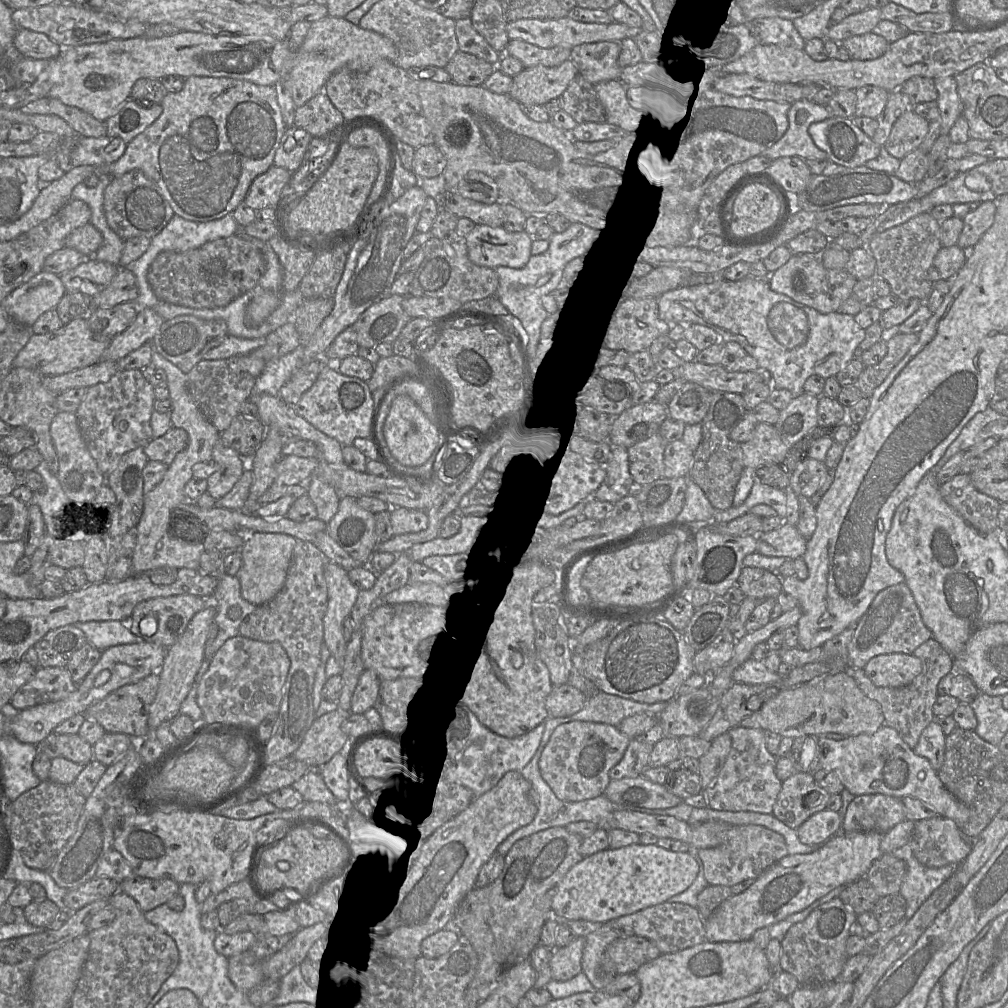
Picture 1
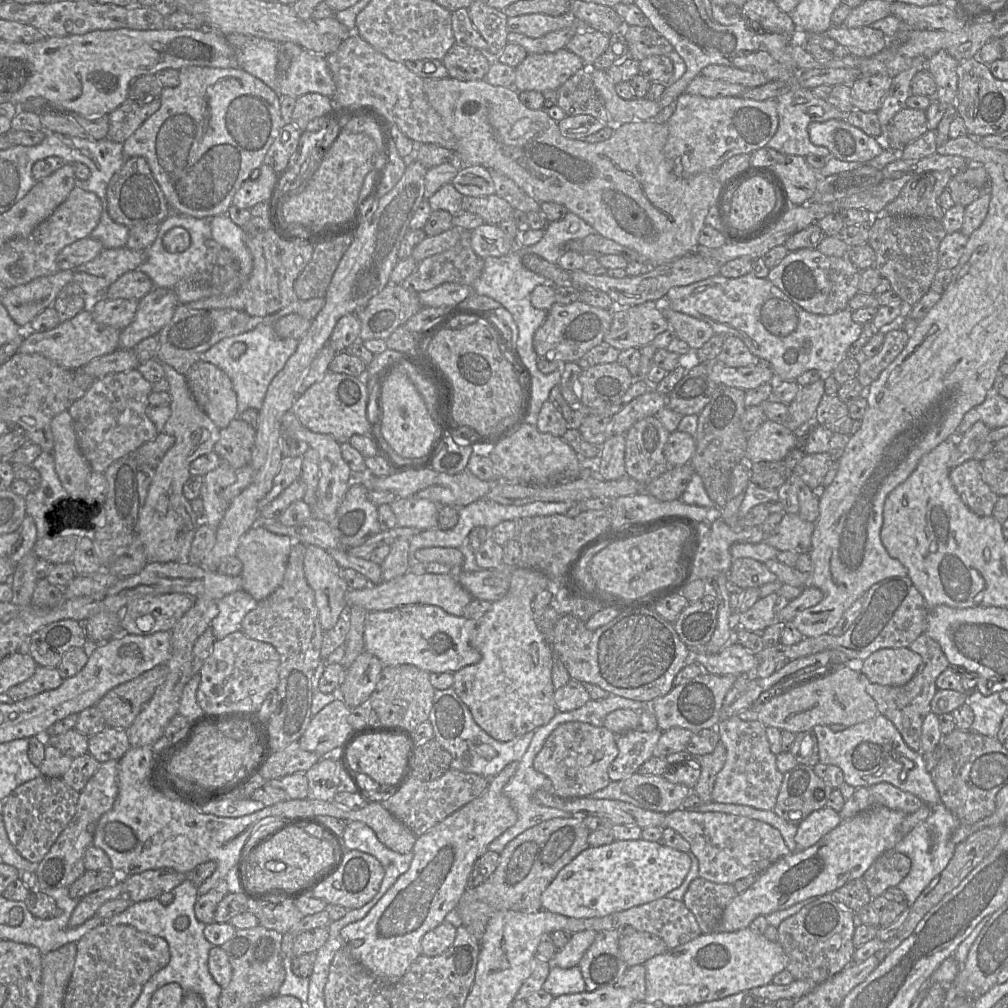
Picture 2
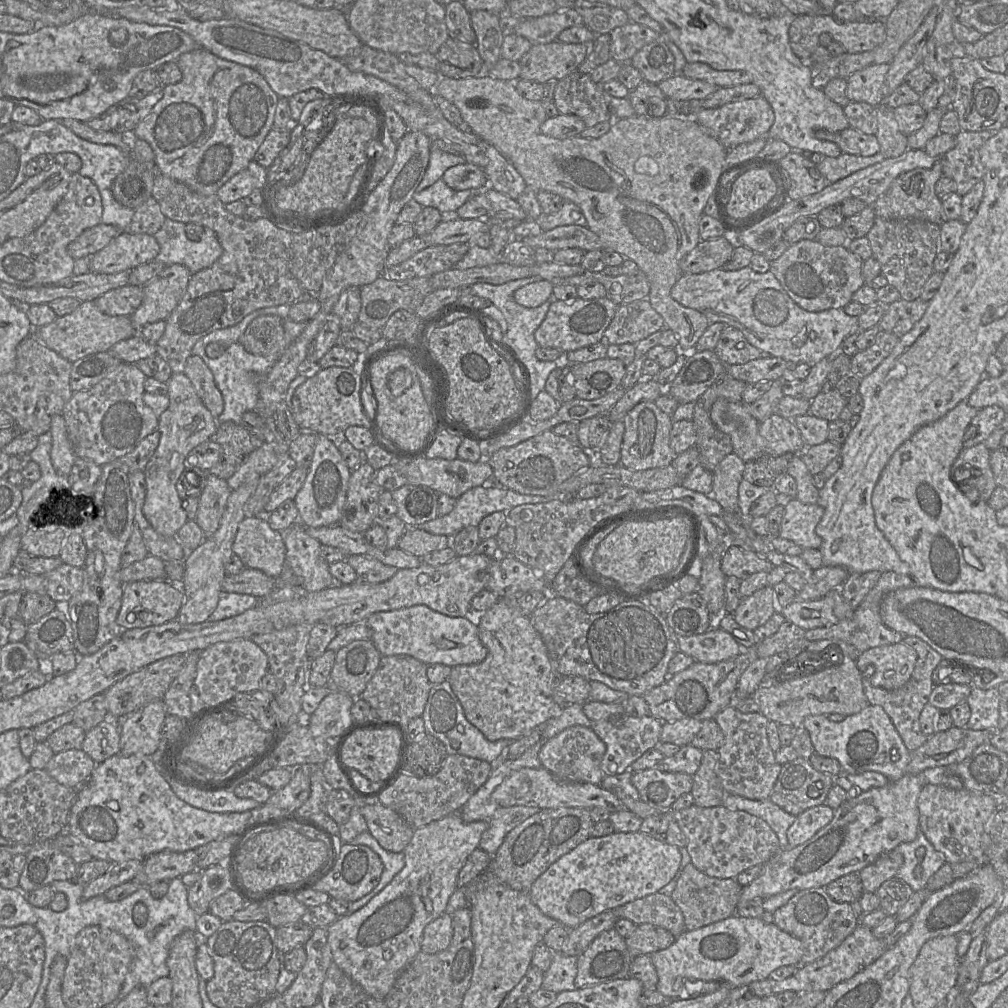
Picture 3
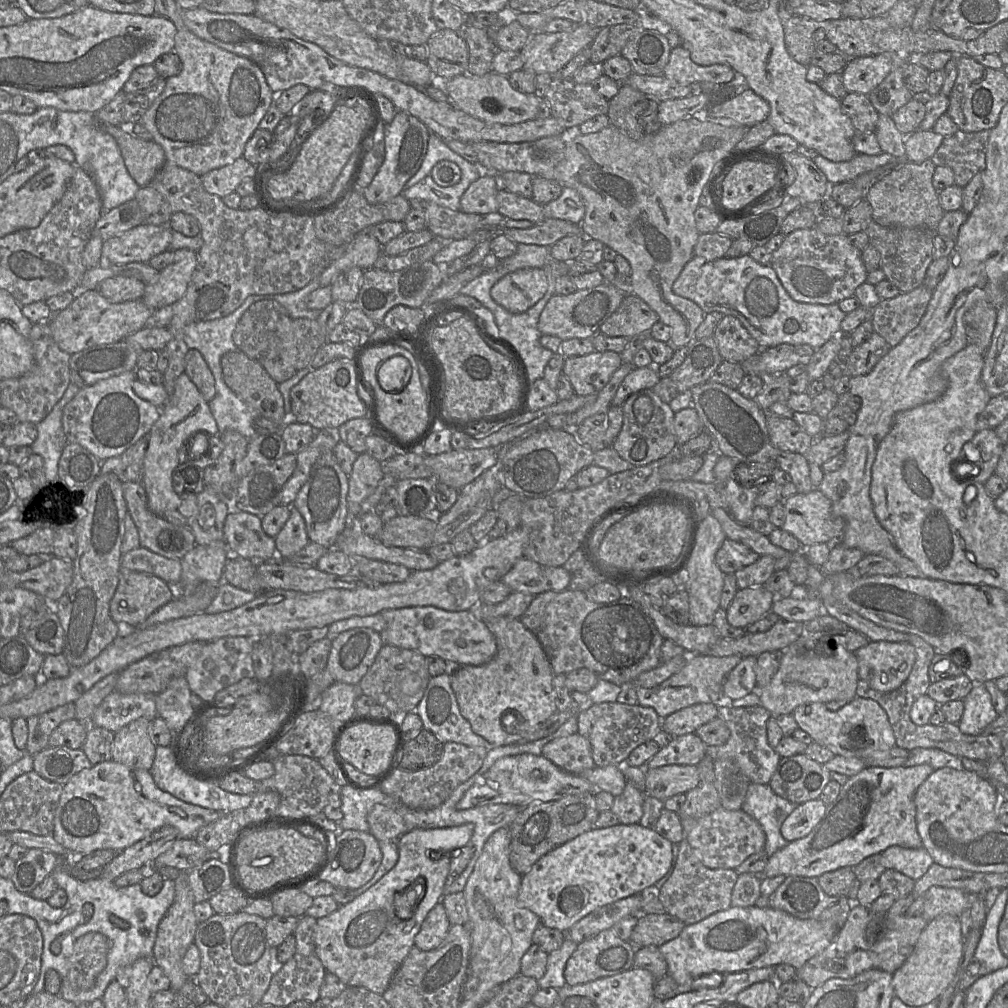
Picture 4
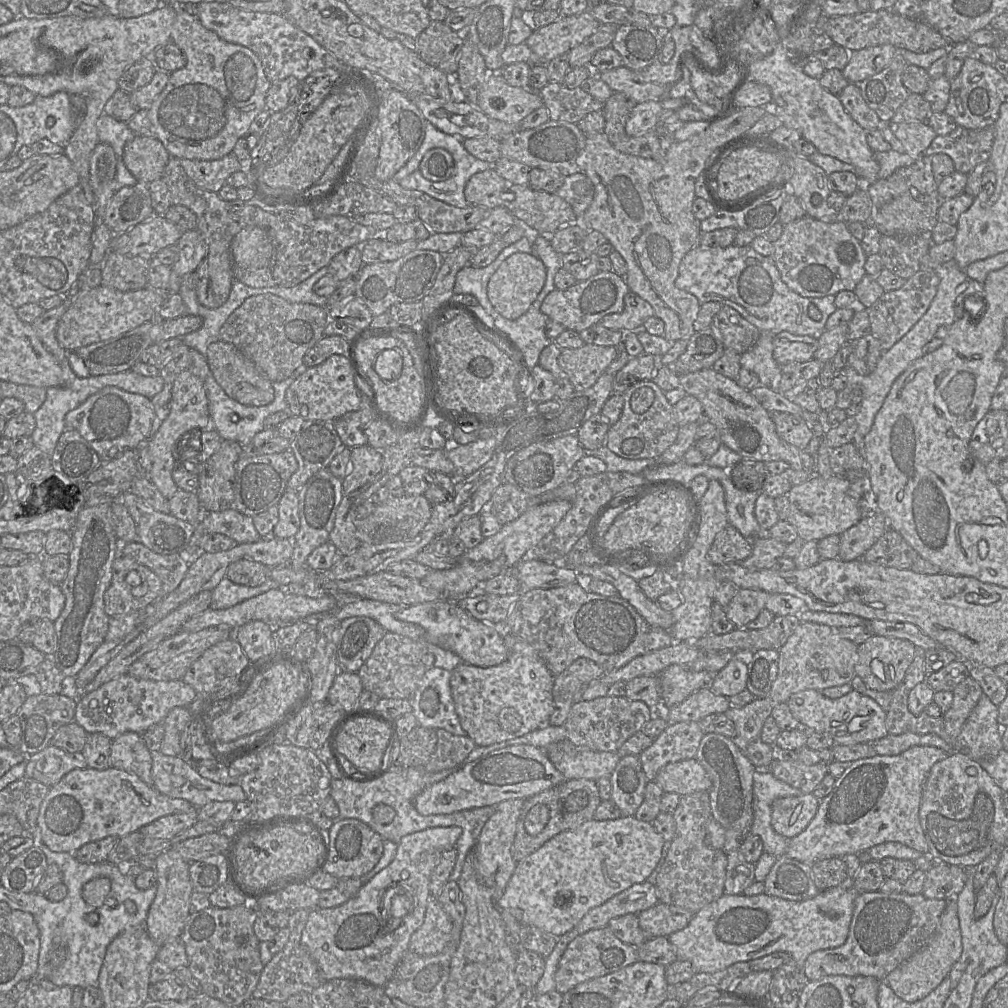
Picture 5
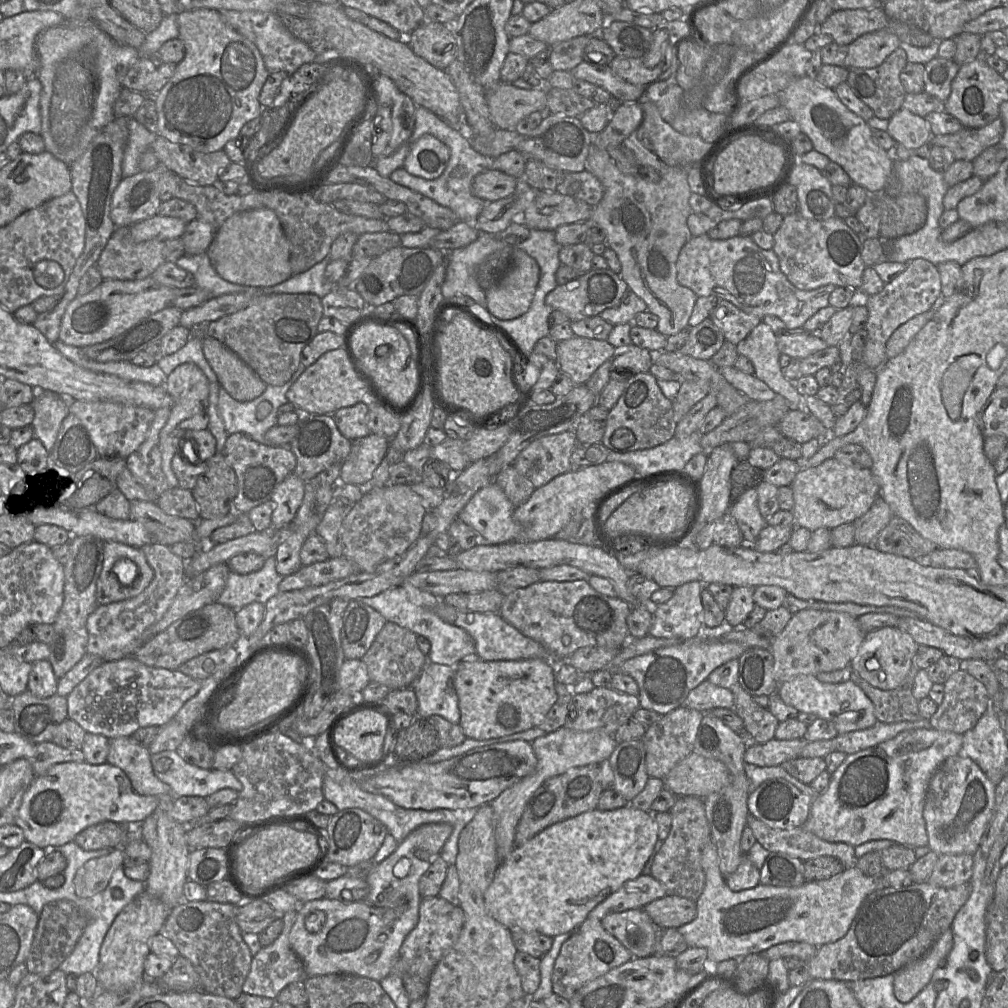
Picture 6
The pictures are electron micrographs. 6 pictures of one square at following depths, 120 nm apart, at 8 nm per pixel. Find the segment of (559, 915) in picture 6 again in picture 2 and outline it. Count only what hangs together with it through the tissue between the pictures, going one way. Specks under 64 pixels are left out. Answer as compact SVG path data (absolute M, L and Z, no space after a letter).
M640 838L589 846L561 869L542 893L542 909L572 918L603 917L666 896L683 883L690 867L688 853L659 841Z

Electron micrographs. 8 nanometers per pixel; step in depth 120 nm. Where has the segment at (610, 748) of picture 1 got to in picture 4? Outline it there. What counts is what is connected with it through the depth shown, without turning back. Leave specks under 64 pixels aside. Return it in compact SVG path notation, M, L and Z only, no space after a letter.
M578 732L548 743L542 755L561 770L577 776L596 767L589 740Z

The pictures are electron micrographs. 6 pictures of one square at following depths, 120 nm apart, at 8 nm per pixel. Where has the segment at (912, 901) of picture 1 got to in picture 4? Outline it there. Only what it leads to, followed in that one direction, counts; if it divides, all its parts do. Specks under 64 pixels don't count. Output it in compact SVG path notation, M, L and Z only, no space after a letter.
M893 845L881 853L881 863L885 869L897 870L917 881L934 860L924 847L911 849Z

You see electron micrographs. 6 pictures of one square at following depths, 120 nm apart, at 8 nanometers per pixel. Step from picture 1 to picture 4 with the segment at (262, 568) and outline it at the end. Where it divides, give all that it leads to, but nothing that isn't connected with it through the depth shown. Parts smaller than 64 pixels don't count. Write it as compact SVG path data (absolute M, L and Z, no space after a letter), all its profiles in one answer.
M232 508L225 519L223 536L232 555L254 562L269 562L277 556L274 538L263 531L261 518L254 514Z

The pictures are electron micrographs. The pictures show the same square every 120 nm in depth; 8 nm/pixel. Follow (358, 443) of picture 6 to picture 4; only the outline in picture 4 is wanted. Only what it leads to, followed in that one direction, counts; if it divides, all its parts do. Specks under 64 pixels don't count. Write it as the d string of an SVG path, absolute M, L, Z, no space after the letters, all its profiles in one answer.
M367 452L358 454L349 475L348 512L352 519L362 513L363 502L374 492L383 478L383 464Z

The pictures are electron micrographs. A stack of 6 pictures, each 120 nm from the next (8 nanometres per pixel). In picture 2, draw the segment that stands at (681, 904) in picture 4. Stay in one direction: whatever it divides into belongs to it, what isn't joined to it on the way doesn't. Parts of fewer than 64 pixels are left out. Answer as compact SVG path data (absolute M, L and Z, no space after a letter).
M699 876L690 883L682 901L695 916L702 933L708 934L717 930L725 907L736 895L733 884L718 884Z

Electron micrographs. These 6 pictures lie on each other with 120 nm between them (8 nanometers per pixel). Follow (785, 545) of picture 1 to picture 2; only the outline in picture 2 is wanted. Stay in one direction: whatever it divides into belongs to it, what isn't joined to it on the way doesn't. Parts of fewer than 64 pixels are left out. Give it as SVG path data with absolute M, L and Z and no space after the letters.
M785 513L770 533L764 533L763 542L778 551L809 553L813 531L814 523L801 519L798 513Z

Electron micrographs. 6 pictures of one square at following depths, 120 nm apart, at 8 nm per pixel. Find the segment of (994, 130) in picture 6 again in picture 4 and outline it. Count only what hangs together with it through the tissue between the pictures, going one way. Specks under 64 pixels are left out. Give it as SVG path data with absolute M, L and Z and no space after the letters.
M961 129L945 137L941 146L931 158L936 166L947 166L954 172L955 184L964 188L972 178L986 168L987 145L990 130L965 132Z

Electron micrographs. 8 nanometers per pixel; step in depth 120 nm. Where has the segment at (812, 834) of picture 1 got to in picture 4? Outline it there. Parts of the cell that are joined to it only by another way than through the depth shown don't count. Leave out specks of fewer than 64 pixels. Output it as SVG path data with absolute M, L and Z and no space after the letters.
M820 798L799 804L781 825L781 834L789 842L807 836L823 819L827 804Z

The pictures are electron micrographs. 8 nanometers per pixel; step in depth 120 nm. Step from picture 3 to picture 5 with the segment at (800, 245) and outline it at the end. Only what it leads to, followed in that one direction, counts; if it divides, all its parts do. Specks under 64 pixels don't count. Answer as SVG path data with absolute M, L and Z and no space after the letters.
M806 215L783 226L780 238L773 243L773 260L786 285L804 297L821 298L836 295L840 291L854 291L857 284L866 275L866 254L861 241L857 240L847 228L844 221L823 222Z

